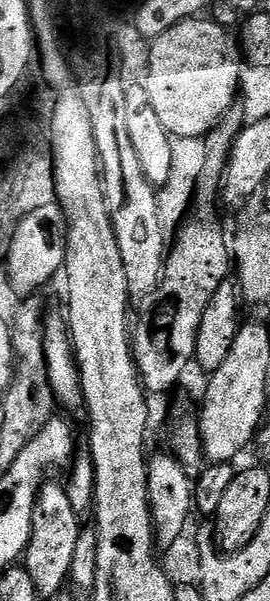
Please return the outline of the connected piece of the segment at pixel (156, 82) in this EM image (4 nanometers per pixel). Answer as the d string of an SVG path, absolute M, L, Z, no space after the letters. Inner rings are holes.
M190 19L152 38L145 93L169 136L204 138L238 100L243 54L229 33L226 26L211 19Z

